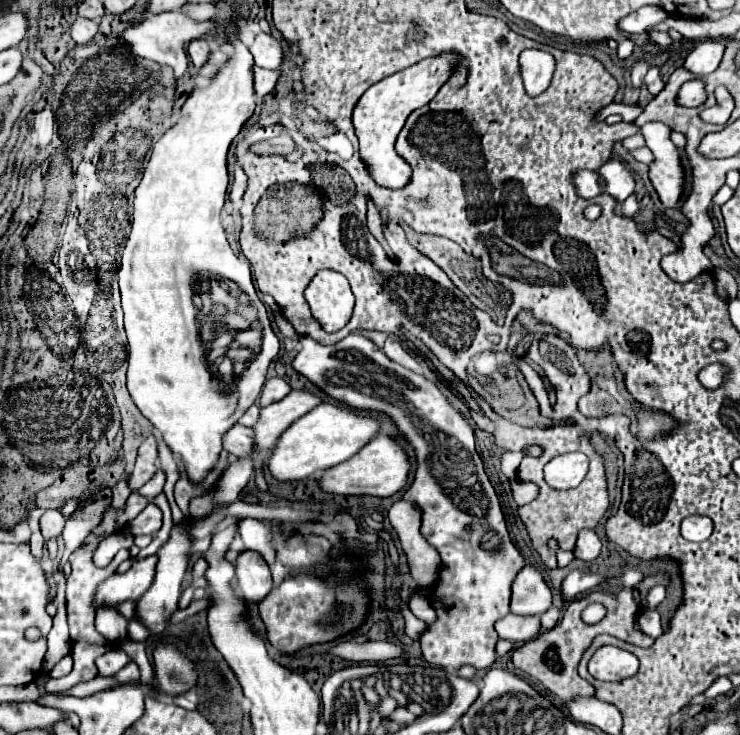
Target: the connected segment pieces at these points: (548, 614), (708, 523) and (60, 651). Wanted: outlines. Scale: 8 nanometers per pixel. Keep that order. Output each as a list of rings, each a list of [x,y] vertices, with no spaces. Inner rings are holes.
[[[552,606],[550,610],[546,610],[542,614],[542,630],[550,630],[556,626],[558,618],[560,618],[560,612],[562,612],[562,606]]]
[[[690,516],[685,518],[680,526],[682,536],[693,542],[707,540],[713,532],[713,522],[707,516]]]
[[[62,563],[58,567],[58,573],[60,579],[57,583],[57,595],[54,599],[54,603],[58,606],[58,612],[54,616],[54,624],[52,624],[52,630],[48,634],[48,658],[44,658],[44,668],[46,670],[52,670],[52,666],[66,656],[70,654],[70,635],[69,627],[66,624],[66,579],[63,573]]]

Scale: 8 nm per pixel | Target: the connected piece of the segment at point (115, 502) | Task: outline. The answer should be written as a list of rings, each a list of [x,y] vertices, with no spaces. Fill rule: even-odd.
[[[120,479],[112,487],[112,505],[115,508],[122,508],[128,496],[132,493],[128,488],[127,480]]]

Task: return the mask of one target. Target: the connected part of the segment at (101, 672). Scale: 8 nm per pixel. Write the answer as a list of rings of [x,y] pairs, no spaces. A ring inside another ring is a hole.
[[[114,646],[110,652],[104,652],[100,658],[96,658],[98,676],[114,676],[130,658],[124,654],[120,646]]]

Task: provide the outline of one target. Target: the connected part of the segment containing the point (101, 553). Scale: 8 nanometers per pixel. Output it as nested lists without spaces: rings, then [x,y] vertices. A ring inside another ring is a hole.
[[[116,532],[116,534],[110,534],[106,538],[102,538],[96,548],[92,550],[92,560],[96,566],[108,566],[110,560],[114,558],[114,554],[120,550],[120,548],[130,548],[134,542],[132,542],[132,536],[128,532]]]

